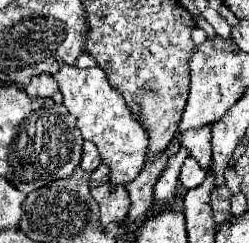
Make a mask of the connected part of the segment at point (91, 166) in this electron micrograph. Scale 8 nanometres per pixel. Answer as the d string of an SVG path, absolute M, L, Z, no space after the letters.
M84 142L84 152L82 152L82 160L80 160L80 168L86 172L94 172L100 166L100 156L98 156L98 148L94 144Z

